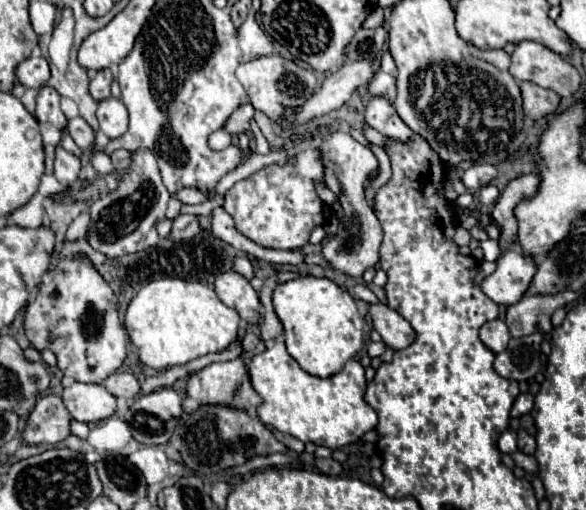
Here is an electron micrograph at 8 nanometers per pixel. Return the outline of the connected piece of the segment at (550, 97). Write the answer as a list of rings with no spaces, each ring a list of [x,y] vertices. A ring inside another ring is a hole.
[[[522,82],[520,84],[522,98],[524,98],[524,114],[532,120],[540,120],[560,106],[560,96],[552,90],[540,88],[538,84],[532,82]]]

